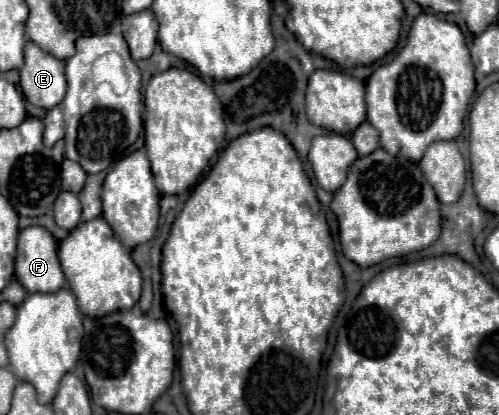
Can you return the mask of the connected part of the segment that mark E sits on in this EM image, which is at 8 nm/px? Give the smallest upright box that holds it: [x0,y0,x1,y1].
[19,42,67,110]

